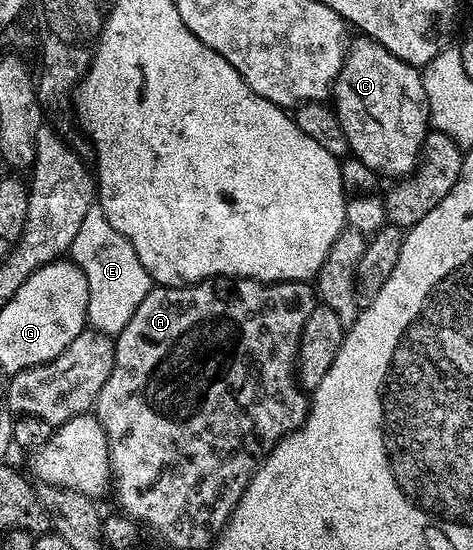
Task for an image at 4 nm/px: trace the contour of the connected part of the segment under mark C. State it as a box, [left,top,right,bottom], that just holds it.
[332,37,430,181]

